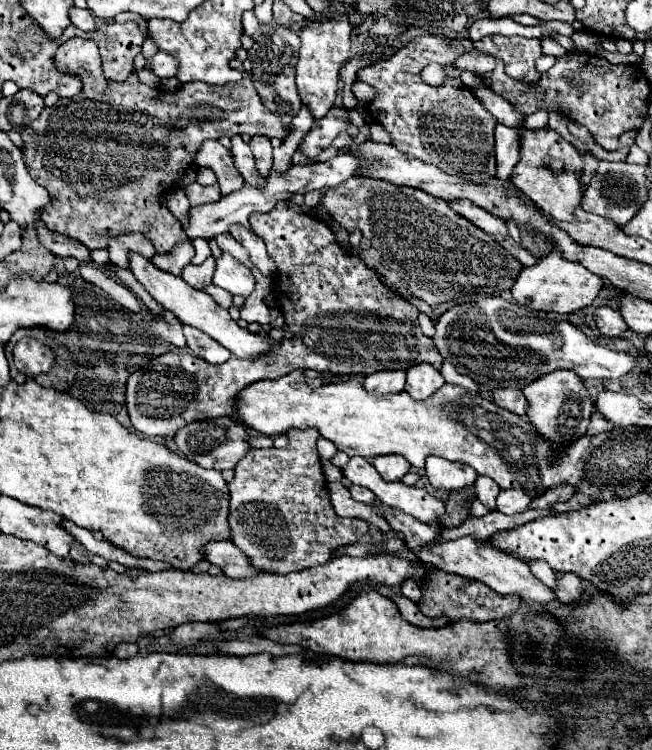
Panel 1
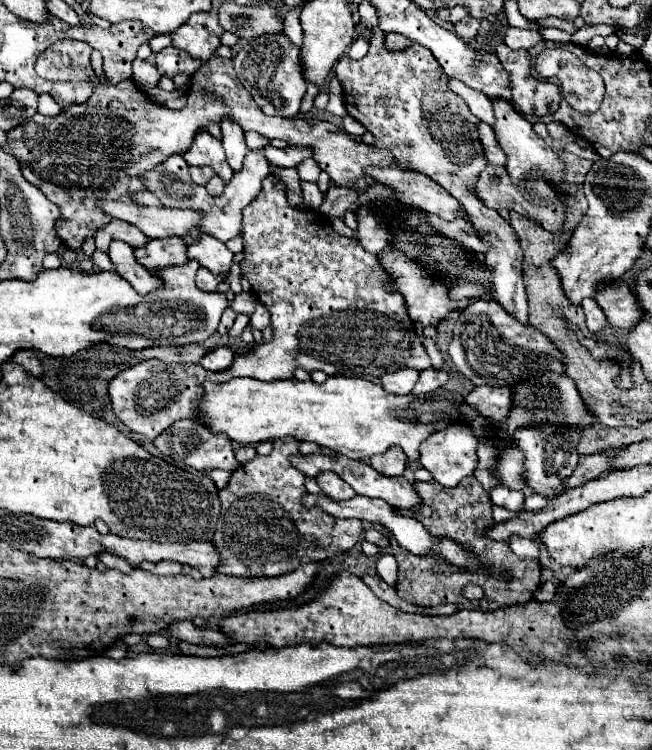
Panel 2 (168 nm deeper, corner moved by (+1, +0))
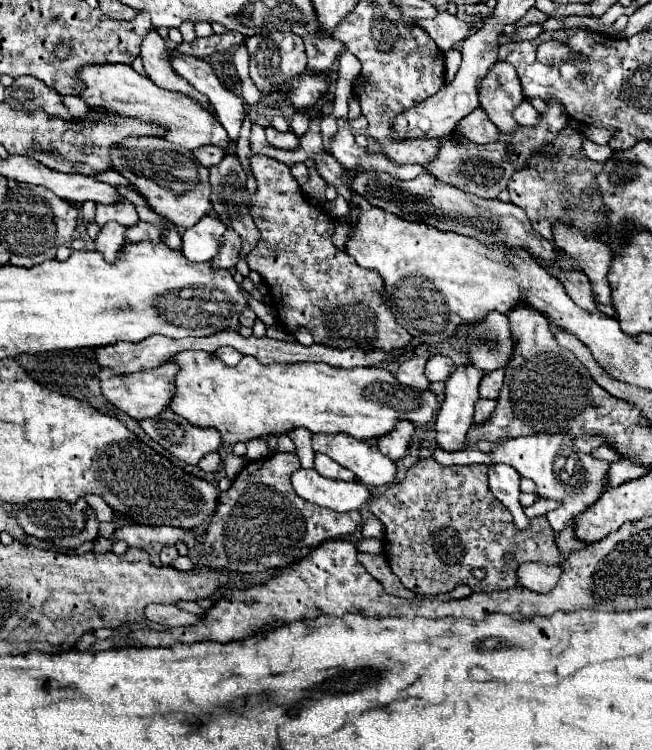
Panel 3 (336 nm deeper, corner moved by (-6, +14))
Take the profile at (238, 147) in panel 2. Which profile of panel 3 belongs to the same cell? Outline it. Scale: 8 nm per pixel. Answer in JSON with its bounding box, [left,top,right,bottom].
[169,49,245,143]

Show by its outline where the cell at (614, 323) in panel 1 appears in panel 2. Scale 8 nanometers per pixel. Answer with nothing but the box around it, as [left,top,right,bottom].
[582,299,606,333]

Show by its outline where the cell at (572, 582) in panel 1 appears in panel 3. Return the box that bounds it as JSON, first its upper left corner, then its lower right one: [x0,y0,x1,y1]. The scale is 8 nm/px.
[519,563,561,593]

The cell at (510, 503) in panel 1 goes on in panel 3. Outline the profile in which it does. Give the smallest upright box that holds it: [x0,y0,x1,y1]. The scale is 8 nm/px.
[489,465,529,529]

